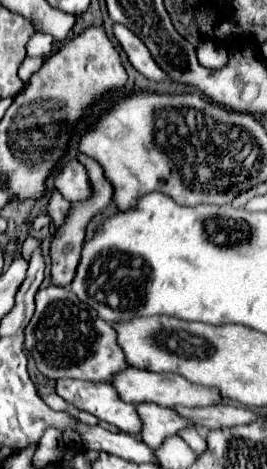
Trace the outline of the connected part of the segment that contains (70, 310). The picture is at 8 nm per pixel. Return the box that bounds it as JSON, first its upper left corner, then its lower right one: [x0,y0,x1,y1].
[24,286,128,382]

